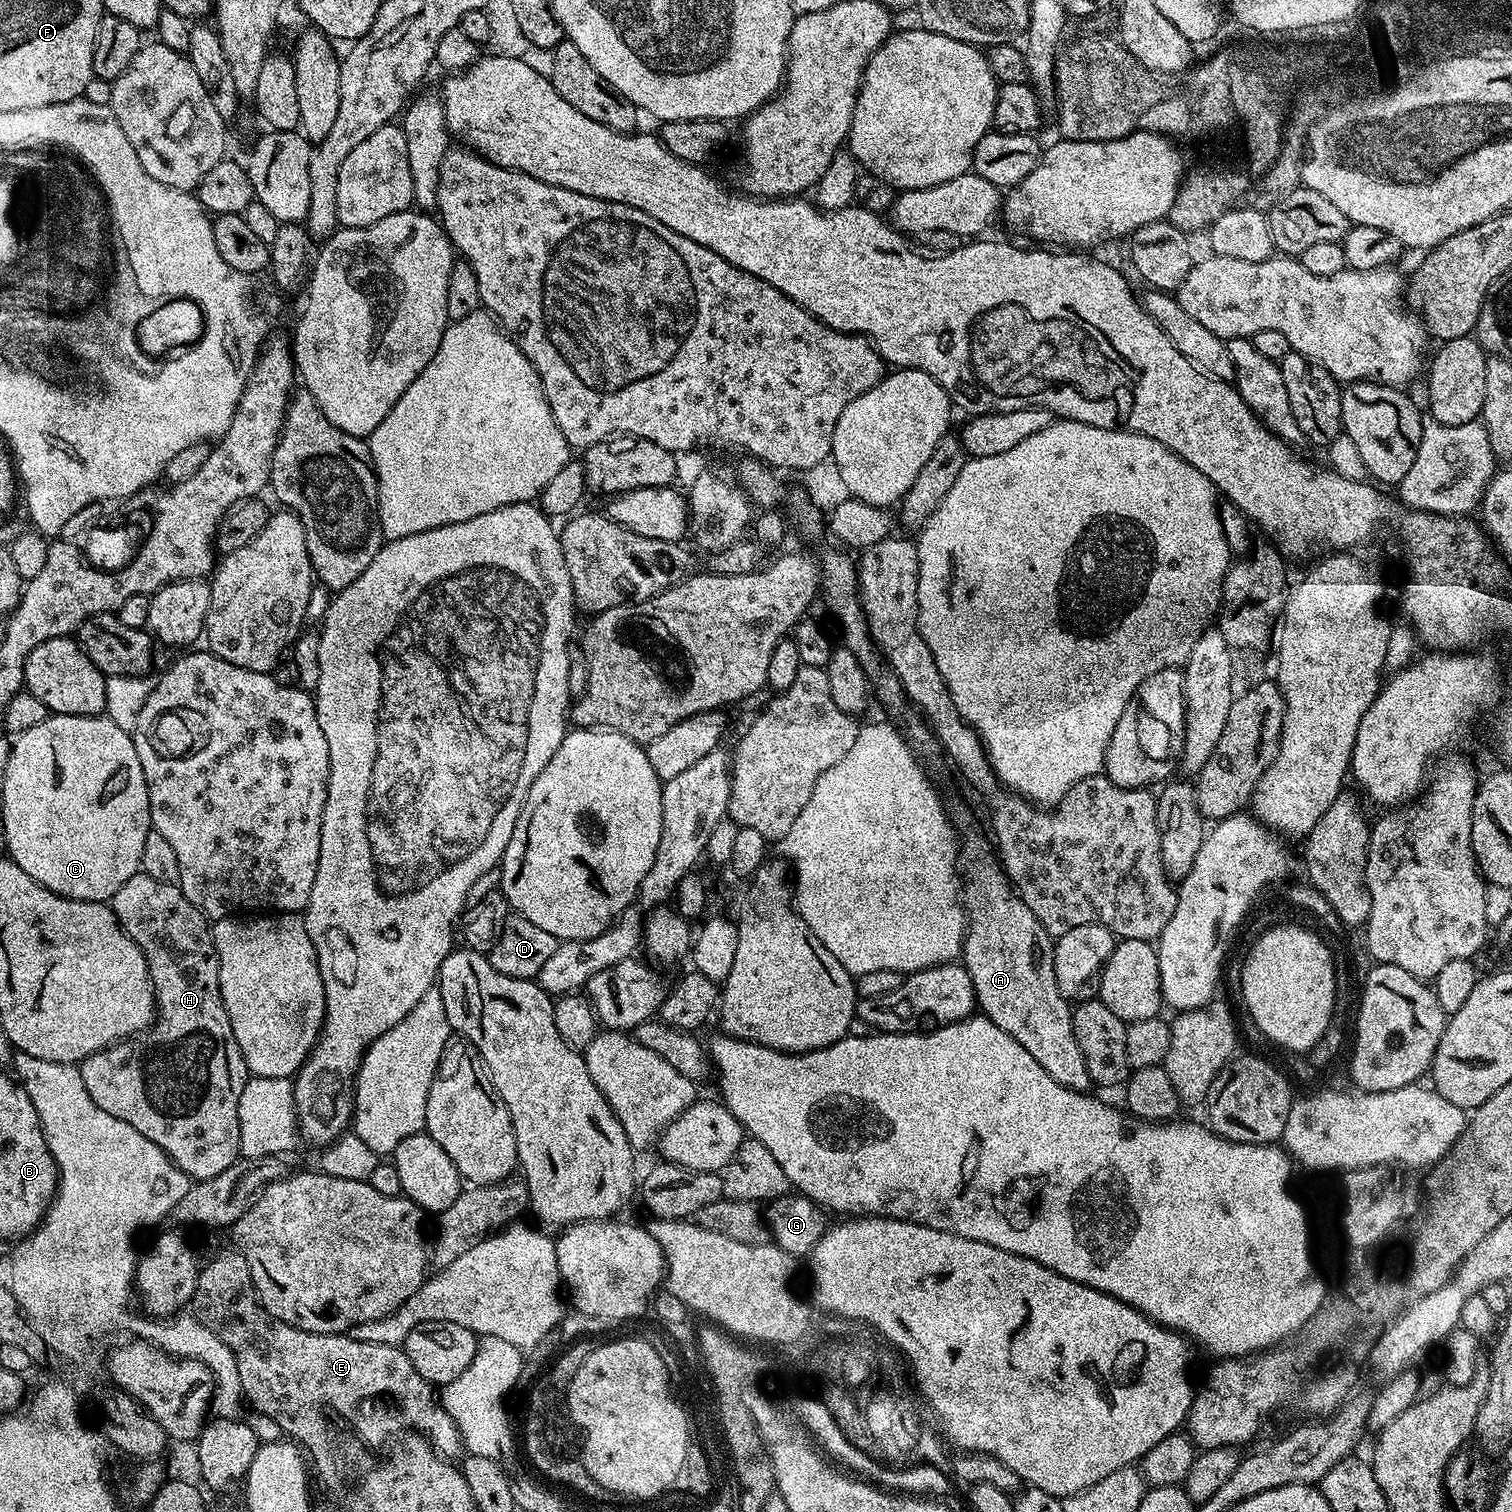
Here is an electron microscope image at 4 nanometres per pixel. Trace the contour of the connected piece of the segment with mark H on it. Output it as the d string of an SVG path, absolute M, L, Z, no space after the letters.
M142 871L135 872L130 878L130 882L124 883L122 890L118 890L118 894L112 896L110 907L112 913L118 918L122 930L126 930L126 934L144 951L144 956L148 959L148 973L152 979L152 988L156 991L158 1015L147 1032L138 1036L130 1036L118 1044L111 1044L109 1048L103 1048L101 1052L90 1054L80 1061L78 1067L82 1074L82 1082L86 1082L86 1094L90 1094L90 1098L94 1098L94 1102L98 1106L102 1106L102 1110L106 1110L106 1114L110 1114L114 1118L122 1118L122 1122L126 1122L126 1126L134 1126L134 1130L138 1130L138 1134L150 1138L150 1142L157 1144L193 1181L214 1178L214 1174L222 1174L222 1170L226 1170L241 1159L238 1104L250 1073L242 1058L242 1050L238 1050L238 1042L234 1042L234 1030L230 1030L230 1018L226 1014L226 1006L222 1002L220 979L218 978L218 954L214 950L210 921L193 906L190 898L186 898L186 894L182 894L179 883L158 882L158 878L150 878Z

